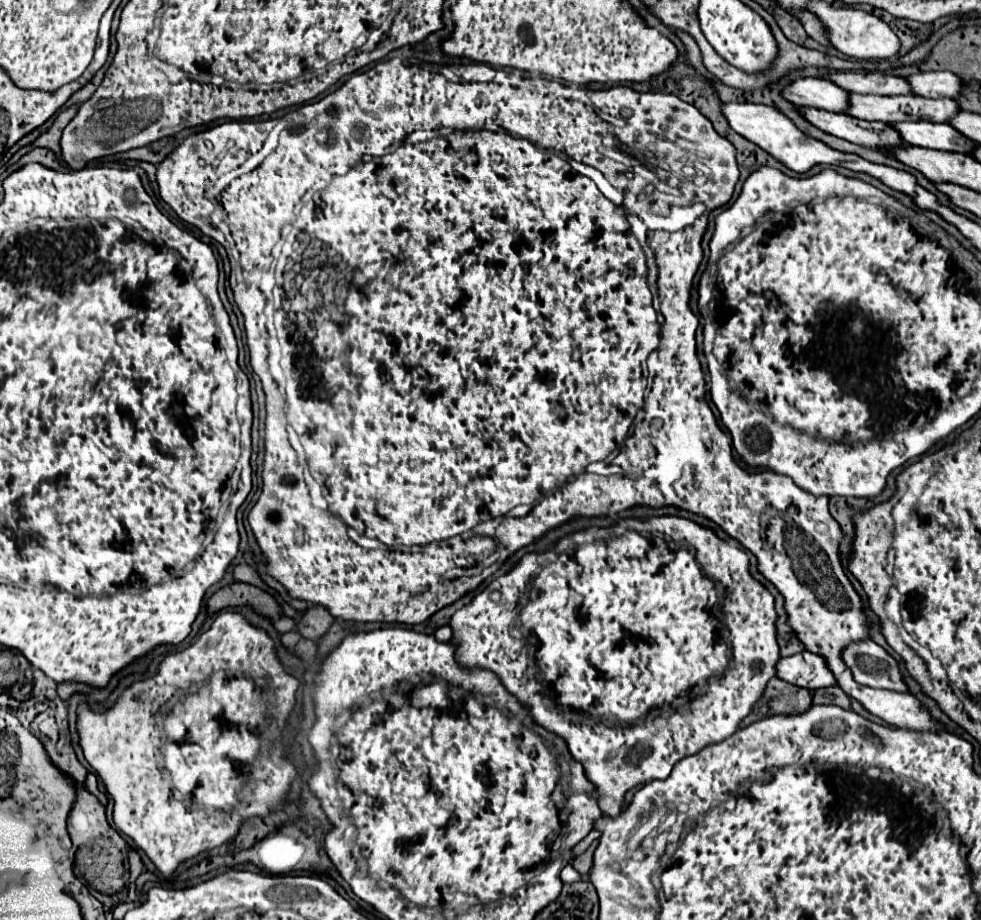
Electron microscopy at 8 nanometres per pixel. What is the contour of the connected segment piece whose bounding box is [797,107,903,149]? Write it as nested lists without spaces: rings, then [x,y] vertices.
[[[797,107],[797,111],[817,129],[863,147],[889,149],[903,143],[899,139],[899,133],[895,133],[895,129],[891,129],[891,125],[887,123],[869,123],[863,119],[849,117],[845,113],[831,113],[813,107]]]

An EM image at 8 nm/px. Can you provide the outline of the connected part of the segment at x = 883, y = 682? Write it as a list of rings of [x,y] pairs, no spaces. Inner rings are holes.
[[[873,641],[849,643],[843,649],[841,659],[851,669],[853,679],[861,685],[875,687],[875,689],[907,691],[897,661]]]

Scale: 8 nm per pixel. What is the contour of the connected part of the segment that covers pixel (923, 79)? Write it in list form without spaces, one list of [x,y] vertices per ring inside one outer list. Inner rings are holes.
[[[927,71],[905,77],[911,93],[919,97],[955,97],[959,95],[959,81],[951,71]]]

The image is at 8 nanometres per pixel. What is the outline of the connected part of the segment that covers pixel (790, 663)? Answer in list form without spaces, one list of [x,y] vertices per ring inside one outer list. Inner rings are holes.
[[[809,651],[779,659],[775,665],[775,671],[779,679],[805,689],[835,685],[835,677],[823,665],[823,659],[819,659],[817,655],[811,655]]]

